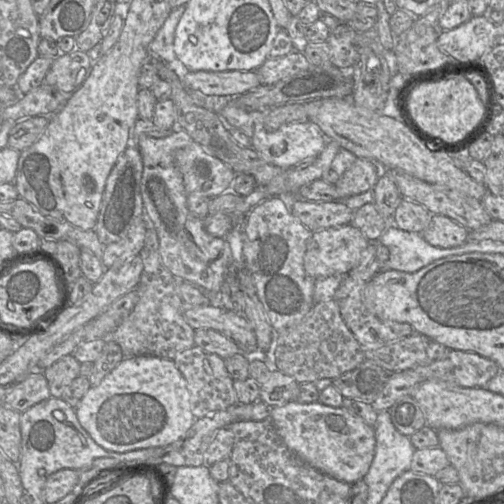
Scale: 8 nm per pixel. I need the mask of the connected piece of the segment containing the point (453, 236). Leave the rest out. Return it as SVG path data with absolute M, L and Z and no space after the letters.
M432 215L421 236L432 246L454 248L469 240L469 231L449 217Z

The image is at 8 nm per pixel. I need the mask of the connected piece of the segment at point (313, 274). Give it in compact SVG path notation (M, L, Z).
M351 224L312 232L304 255L305 272L314 280L333 275L346 275L360 263L369 244L362 232Z

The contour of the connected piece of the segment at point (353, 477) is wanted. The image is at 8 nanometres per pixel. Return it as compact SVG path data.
M291 401L272 407L270 420L287 448L316 470L350 485L367 474L375 454L374 427L348 409L327 406L318 401Z

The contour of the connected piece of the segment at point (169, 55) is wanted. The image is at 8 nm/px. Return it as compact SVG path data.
M185 5L173 9L149 44L149 51L166 61L175 70L181 67L181 64L173 48L174 34L184 10Z

